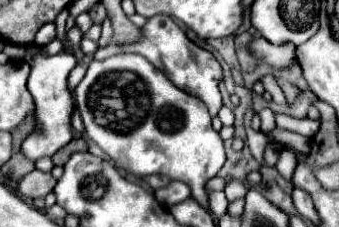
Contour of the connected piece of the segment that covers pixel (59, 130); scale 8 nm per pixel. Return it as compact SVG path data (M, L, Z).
M37 49L31 57L31 75L29 75L27 87L37 105L39 131L29 135L21 145L23 155L31 161L37 161L39 157L55 155L61 147L65 147L73 139L71 137L71 111L75 109L75 101L73 101L73 93L67 87L67 77L75 65L77 65L77 59L69 51L61 51L57 55L47 55Z

